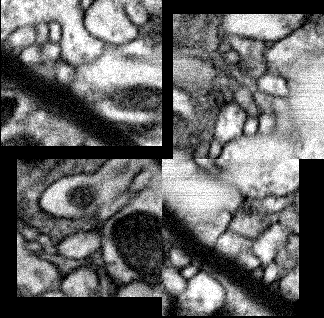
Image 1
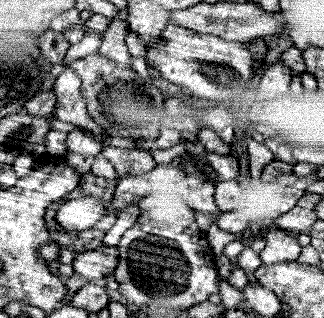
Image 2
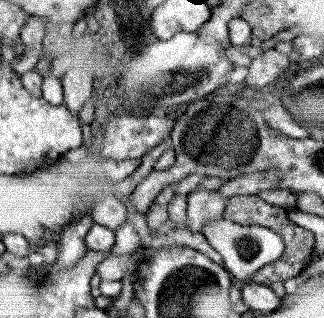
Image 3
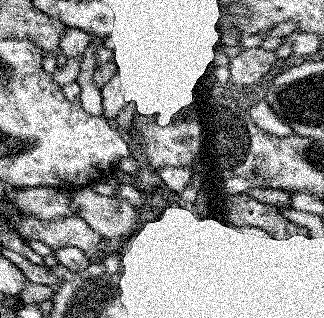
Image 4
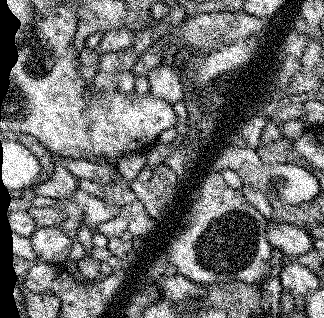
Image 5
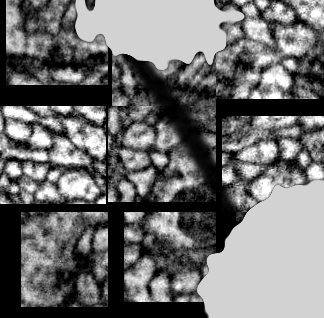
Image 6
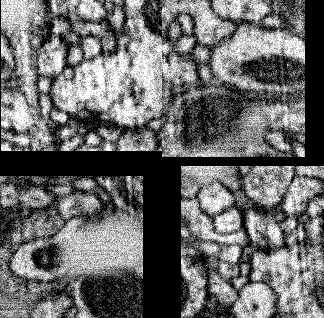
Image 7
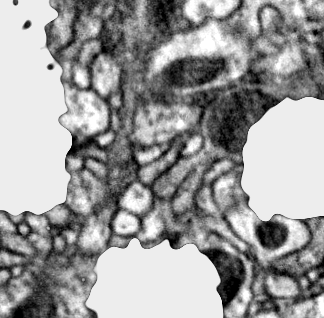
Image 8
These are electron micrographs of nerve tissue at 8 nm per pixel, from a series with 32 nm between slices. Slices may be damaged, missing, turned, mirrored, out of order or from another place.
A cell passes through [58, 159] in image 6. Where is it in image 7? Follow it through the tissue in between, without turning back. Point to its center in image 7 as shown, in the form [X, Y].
[302, 190]

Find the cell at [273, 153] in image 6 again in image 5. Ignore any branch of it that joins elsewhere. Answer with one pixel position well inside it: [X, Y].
[292, 112]

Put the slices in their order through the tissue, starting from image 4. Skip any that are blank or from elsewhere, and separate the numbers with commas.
4, 3, 8, 7, 1, 5, 2, 6

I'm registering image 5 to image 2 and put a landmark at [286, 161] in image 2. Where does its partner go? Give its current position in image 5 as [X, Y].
[154, 167]

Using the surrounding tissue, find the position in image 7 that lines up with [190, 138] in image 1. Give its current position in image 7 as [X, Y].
[17, 81]

